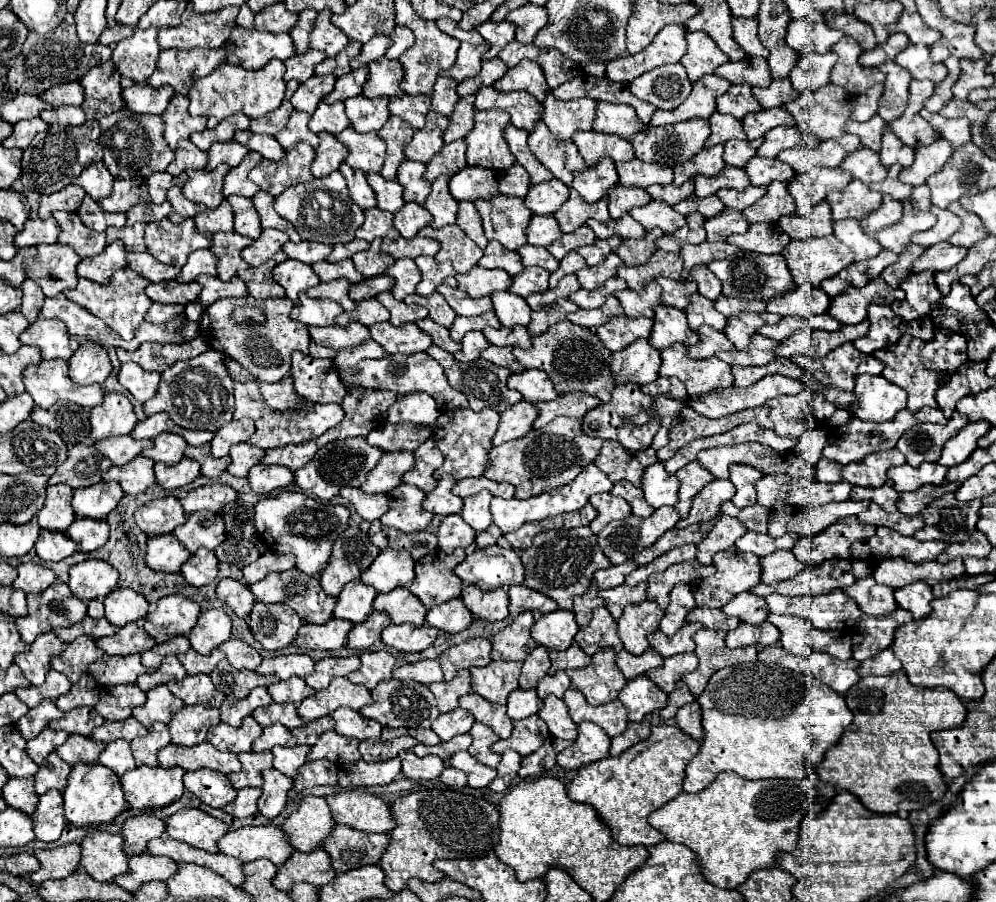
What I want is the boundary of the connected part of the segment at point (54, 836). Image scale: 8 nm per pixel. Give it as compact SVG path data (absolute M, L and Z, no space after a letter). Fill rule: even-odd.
M50 790L50 794L40 796L36 812L30 816L34 822L36 838L42 842L54 842L60 838L66 818L62 810L62 794L58 790Z

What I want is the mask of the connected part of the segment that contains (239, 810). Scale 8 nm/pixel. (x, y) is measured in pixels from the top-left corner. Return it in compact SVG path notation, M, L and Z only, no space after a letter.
M242 788L238 790L236 800L228 804L224 810L236 818L254 816L258 812L258 798L260 798L260 788Z

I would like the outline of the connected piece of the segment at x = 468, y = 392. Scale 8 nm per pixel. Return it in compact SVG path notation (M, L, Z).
M430 346L430 350L426 350L446 372L446 378L450 382L450 386L458 392L462 392L468 402L470 402L470 408L474 412L480 412L484 408L492 408L492 410L498 410L498 412L504 412L508 408L512 408L516 402L522 400L522 394L518 394L516 390L508 390L506 388L506 380L508 376L512 374L510 370L506 368L500 368L500 366L494 366L490 362L486 362L484 358L478 358L474 362L458 362L452 354L448 354L446 350L442 350L440 346Z

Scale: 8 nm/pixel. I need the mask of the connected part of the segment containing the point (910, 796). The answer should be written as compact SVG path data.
M898 670L890 676L862 678L846 692L846 704L854 712L854 722L850 724L850 730L844 730L838 746L830 748L824 756L824 762L816 768L820 780L854 794L868 810L876 814L898 814L902 818L906 818L912 810L928 808L934 800L944 796L948 784L938 768L938 750L932 744L930 734L962 726L966 720L966 706L958 696L946 688L912 686L906 678L906 672Z

